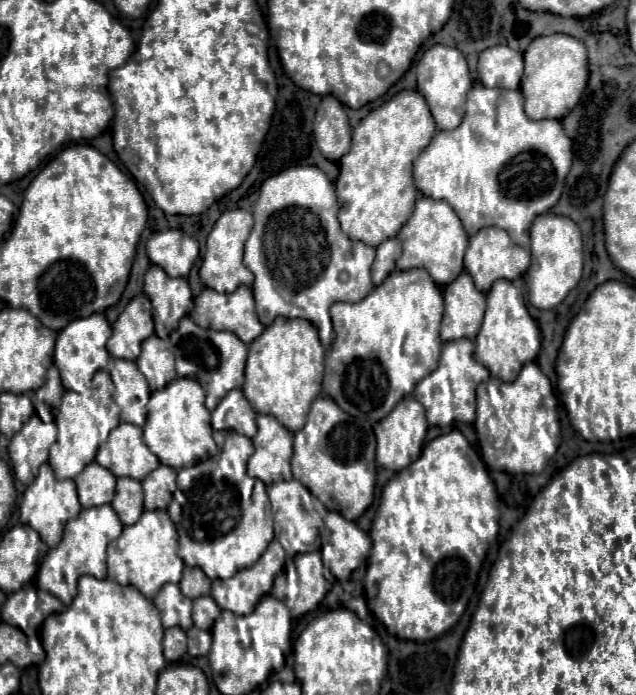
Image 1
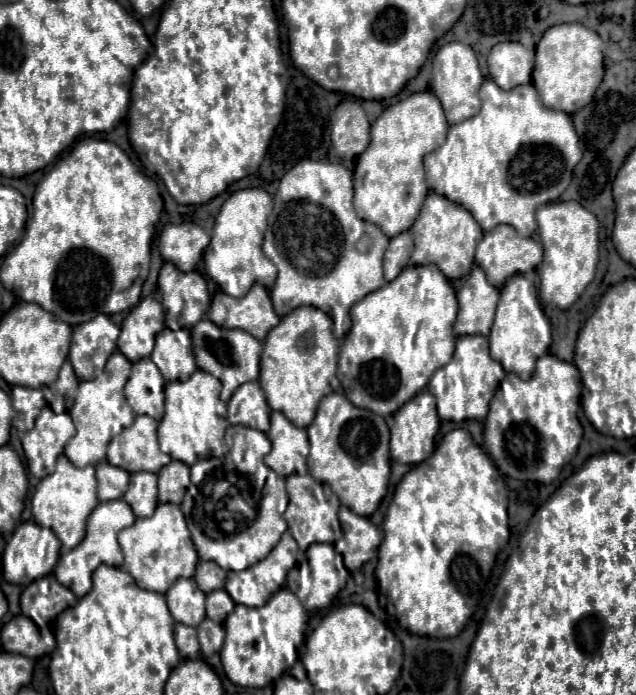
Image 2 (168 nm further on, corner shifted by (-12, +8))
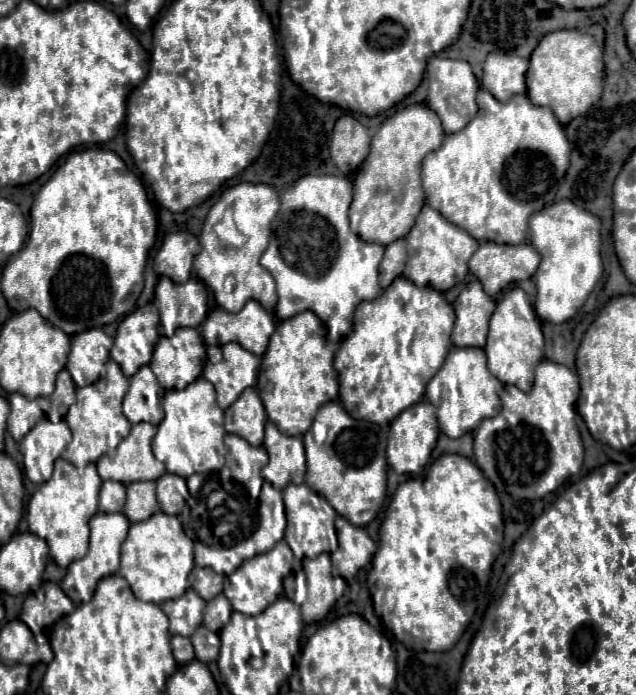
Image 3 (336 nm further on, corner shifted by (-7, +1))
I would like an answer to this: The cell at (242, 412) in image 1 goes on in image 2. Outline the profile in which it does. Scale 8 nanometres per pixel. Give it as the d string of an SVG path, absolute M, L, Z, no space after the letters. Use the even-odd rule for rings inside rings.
M256 381L240 385L232 399L228 401L228 421L232 425L244 425L258 431L268 431L270 427L270 407L266 403L264 391Z

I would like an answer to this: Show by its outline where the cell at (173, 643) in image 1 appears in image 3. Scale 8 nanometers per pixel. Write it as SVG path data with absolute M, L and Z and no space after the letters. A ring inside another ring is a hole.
M173 636L171 638L171 648L173 648L173 656L179 664L187 664L191 660L195 660L195 652L191 646L191 640L185 636Z

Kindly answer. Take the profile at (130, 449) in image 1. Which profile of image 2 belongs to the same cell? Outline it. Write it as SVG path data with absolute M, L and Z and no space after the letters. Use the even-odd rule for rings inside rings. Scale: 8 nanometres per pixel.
M138 415L130 427L126 427L108 445L108 463L126 469L128 473L152 471L158 473L172 459L164 455L156 439L158 421L148 415Z

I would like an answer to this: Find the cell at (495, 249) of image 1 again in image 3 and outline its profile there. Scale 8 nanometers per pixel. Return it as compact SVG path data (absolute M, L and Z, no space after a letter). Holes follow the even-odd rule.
M481 242L469 260L469 270L479 278L489 296L497 296L507 284L529 280L539 266L539 252L531 244L507 246Z

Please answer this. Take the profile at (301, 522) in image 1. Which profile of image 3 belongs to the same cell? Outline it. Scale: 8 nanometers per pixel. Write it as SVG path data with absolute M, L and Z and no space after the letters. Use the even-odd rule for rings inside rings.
M289 484L283 490L285 500L285 516L287 516L287 528L284 539L291 546L293 555L297 560L301 558L315 558L323 552L329 552L329 530L337 518L337 512L329 506L329 502L315 494L307 484Z

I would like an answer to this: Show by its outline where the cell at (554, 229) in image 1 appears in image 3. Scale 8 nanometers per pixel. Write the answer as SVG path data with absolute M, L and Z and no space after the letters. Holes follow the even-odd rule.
M559 200L529 218L533 248L541 254L541 264L533 276L537 284L535 312L541 320L561 324L577 314L603 274L601 260L601 220L571 200Z

